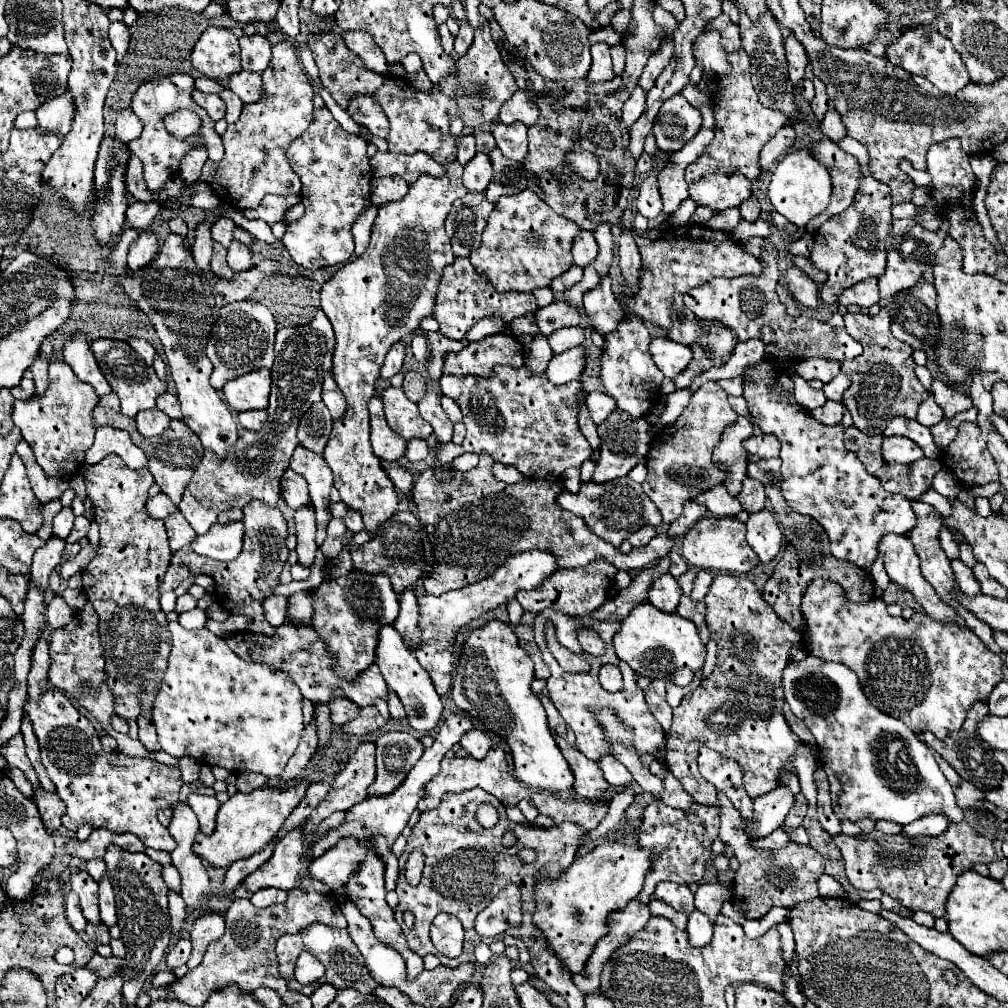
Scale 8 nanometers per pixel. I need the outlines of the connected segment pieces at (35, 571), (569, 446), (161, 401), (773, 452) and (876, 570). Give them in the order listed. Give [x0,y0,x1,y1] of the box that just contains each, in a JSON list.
[[30,538,66,590],[436,366,592,482],[158,392,182,420],[744,434,780,460],[870,556,890,598]]

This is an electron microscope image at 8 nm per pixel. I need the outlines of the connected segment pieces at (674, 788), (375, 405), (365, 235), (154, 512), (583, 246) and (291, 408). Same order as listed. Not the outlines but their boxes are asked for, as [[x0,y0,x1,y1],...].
[[660,772,694,808],[370,400,406,460],[352,206,378,256],[146,492,176,518],[572,230,598,268],[178,310,334,534]]

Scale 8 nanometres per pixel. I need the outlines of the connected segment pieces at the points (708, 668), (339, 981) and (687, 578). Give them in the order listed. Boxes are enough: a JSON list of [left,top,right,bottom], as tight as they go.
[[702,638,718,678],[276,924,378,996],[676,570,696,596]]

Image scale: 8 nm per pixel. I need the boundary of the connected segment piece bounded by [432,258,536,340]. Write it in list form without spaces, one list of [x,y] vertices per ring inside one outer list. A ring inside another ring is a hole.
[[[456,258],[456,262],[446,266],[446,270],[442,274],[432,316],[440,324],[440,332],[446,338],[462,340],[464,334],[480,318],[498,316],[498,318],[502,318],[504,322],[510,324],[514,318],[520,318],[520,316],[524,316],[528,312],[534,312],[534,310],[536,310],[536,298],[532,294],[518,294],[518,292],[498,294],[494,290],[494,286],[490,286],[490,282],[486,282],[486,278],[482,278],[482,274],[478,274],[474,270],[474,266],[470,264],[468,258]]]

